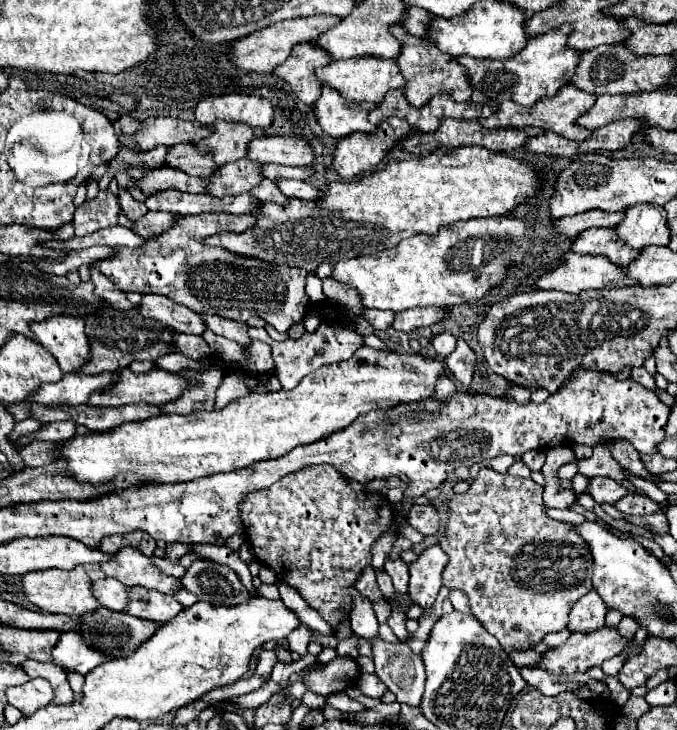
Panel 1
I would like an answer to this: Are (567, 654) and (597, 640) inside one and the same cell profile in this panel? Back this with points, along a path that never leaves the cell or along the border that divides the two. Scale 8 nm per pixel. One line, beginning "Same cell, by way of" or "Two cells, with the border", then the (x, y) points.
Same cell, by way of (582, 646)

